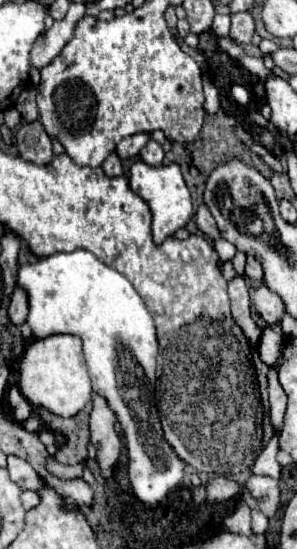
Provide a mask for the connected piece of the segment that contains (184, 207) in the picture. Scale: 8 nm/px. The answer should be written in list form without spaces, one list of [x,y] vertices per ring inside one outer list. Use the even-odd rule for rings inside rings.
[[[135,161],[129,169],[129,187],[149,205],[153,213],[153,243],[155,245],[161,245],[177,229],[185,227],[193,215],[191,195],[189,195],[189,189],[183,181],[183,175],[177,163],[169,163],[163,167],[151,167],[143,161]]]

